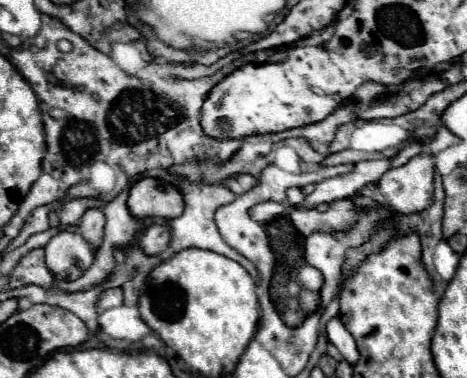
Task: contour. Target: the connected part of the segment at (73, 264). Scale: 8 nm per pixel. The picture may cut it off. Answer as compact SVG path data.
M58 232L44 248L46 268L56 280L76 280L92 264L94 252L78 232Z

